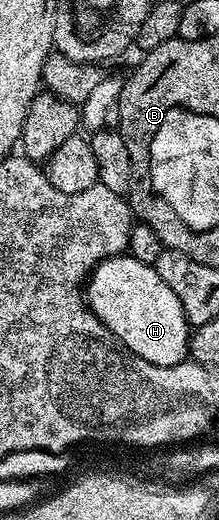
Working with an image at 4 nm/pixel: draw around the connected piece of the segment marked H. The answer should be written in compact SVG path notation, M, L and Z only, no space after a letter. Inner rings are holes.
M132 256L104 258L87 279L85 298L96 317L126 350L135 352L135 356L143 356L143 360L151 360L151 364L160 366L174 366L190 357L191 327L183 312L183 304L179 304L179 296L175 296L175 292L167 288L154 265L141 263Z

